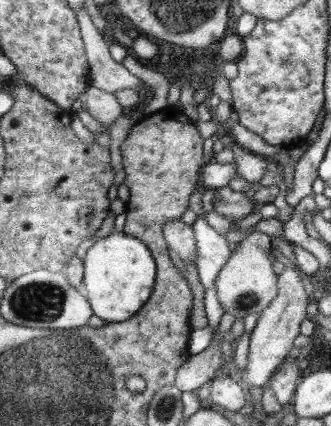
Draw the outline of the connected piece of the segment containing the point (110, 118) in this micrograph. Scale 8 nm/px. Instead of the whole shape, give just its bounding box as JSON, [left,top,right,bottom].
[79,86,123,129]

